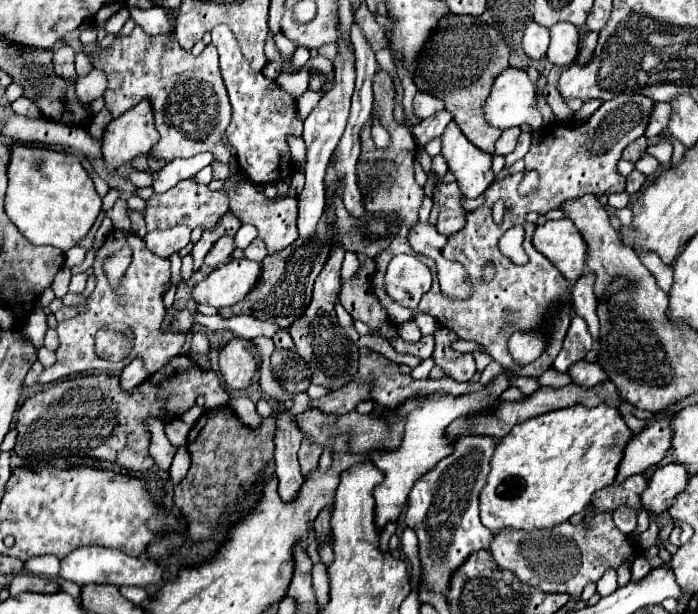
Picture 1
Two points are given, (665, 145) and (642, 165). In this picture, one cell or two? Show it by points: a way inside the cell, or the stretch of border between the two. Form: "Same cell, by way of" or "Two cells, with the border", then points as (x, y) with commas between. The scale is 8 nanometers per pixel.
Two cells, with the border (647, 154), (654, 156), (660, 162), (661, 168)

